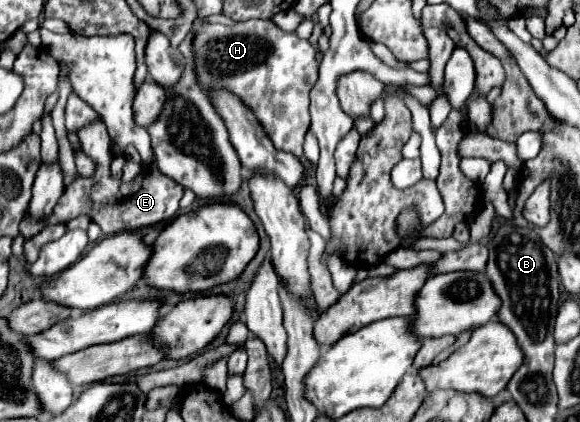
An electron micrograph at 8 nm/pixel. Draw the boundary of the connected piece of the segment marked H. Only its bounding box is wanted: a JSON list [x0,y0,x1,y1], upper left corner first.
[195,19,319,157]

